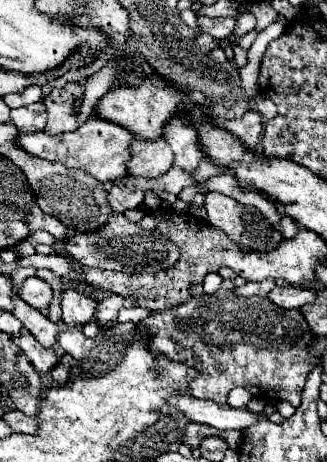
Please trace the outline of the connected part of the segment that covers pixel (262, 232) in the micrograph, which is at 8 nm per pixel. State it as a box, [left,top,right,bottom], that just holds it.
[205,193,281,251]

